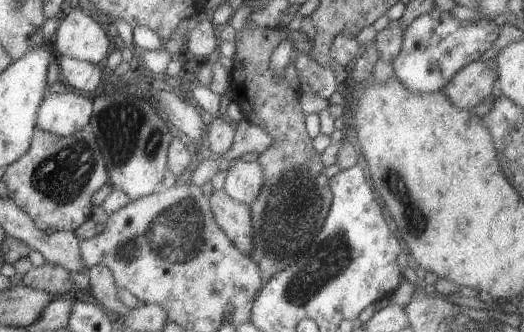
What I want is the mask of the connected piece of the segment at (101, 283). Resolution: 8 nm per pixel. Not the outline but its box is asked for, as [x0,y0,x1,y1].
[88,265,132,316]

